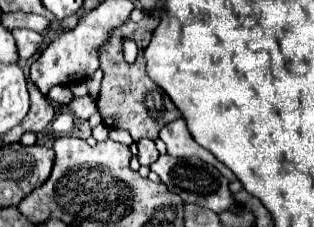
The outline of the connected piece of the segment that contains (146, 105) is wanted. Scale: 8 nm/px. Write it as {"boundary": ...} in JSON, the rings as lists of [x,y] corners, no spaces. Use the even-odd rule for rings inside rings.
{"boundary":[[[147,16],[141,22],[131,22],[131,20],[125,22],[121,28],[117,28],[117,32],[113,32],[113,40],[109,40],[109,44],[105,44],[105,48],[101,48],[101,56],[99,56],[101,70],[103,70],[103,82],[101,82],[99,102],[97,102],[99,114],[109,128],[127,130],[135,142],[139,142],[141,138],[155,140],[163,126],[181,118],[181,112],[175,108],[171,98],[145,72],[143,52],[153,36],[153,30],[159,26],[159,20],[161,20],[159,16]],[[125,38],[135,40],[139,46],[139,56],[133,64],[127,64],[123,58],[123,40]]]}

